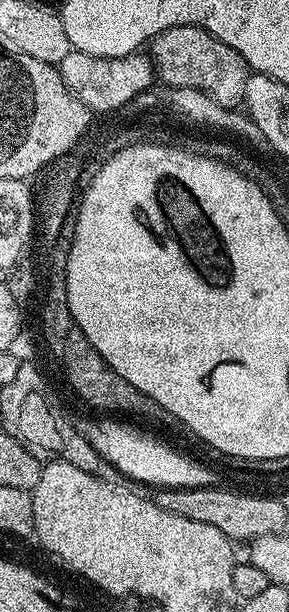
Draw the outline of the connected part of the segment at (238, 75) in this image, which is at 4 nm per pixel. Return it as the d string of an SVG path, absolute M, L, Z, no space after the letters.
M195 24L163 30L151 41L151 59L162 85L170 88L194 87L206 92L216 103L236 109L244 101L245 87L251 75L247 61L227 42L215 38Z

